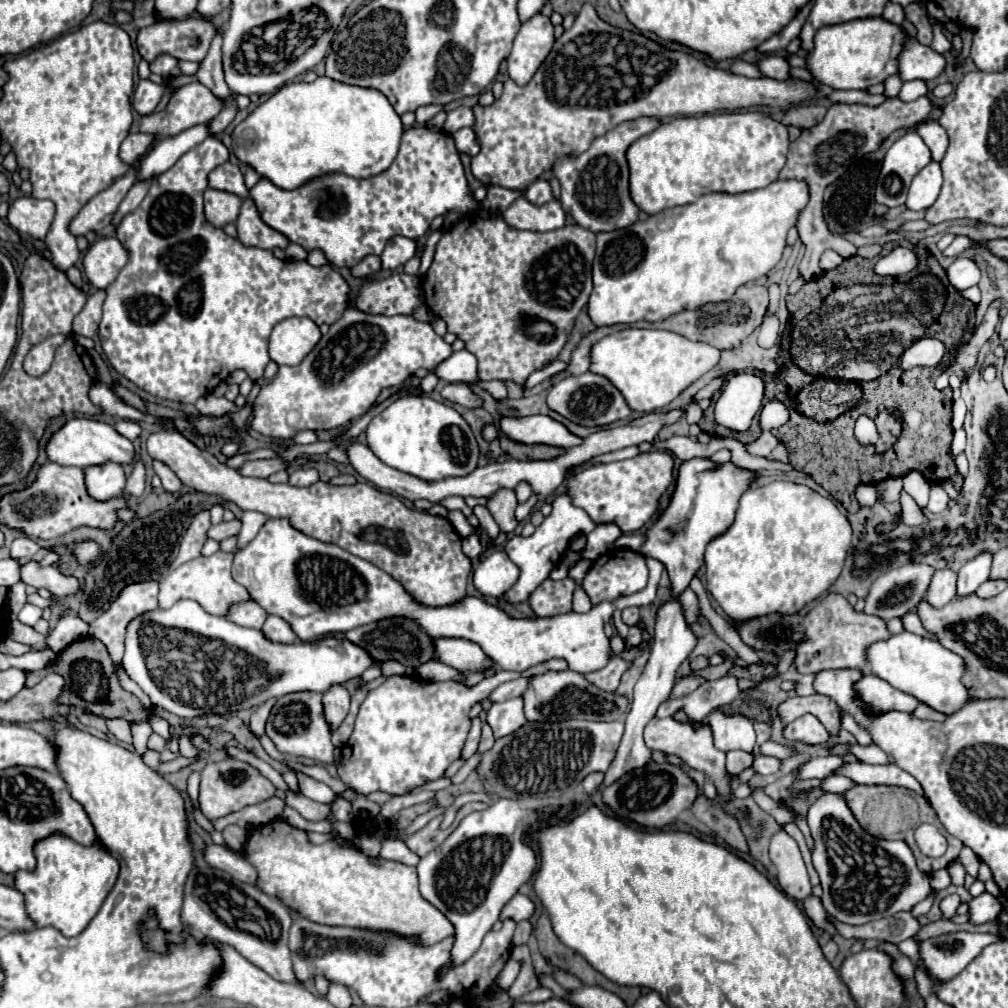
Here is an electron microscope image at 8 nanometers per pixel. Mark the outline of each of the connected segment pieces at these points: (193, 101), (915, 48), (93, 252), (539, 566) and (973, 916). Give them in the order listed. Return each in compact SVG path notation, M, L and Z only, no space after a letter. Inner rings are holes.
M198 81L180 87L168 105L152 115L144 115L140 123L142 133L158 137L174 137L184 129L212 121L224 107L224 101L212 95L212 91Z
M906 39L904 49L900 51L898 77L902 81L936 79L944 71L944 57L932 51L928 45L922 45L918 39Z
M104 237L92 243L84 253L84 271L88 281L98 287L106 289L114 279L116 273L126 265L128 251L116 237Z
M560 493L554 497L552 501L552 513L542 521L540 527L536 527L536 531L530 537L522 537L522 539L508 539L504 545L504 551L508 553L508 557L512 559L512 563L520 569L520 577L516 581L516 585L512 585L512 589L508 589L508 593L504 593L500 597L502 603L508 605L518 605L518 603L528 603L532 591L544 581L548 579L550 571L558 565L560 557L566 553L570 537L578 535L578 533L590 533L596 527L596 523L578 507L572 505L570 497L566 493Z
M982 893L980 897L974 897L968 903L968 913L970 913L970 923L972 925L982 925L988 921L994 921L1000 913L1000 903L994 895Z

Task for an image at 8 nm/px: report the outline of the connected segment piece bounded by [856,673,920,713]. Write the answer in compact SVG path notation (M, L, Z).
M866 673L856 683L856 691L860 693L860 697L864 701L868 701L872 705L872 709L876 713L884 713L890 709L912 713L916 709L916 705L920 703L920 701L916 701L916 697L894 689L884 679L878 679L876 675L870 675L870 673Z

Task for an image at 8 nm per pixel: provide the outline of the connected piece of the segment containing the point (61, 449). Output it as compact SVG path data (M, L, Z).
M84 417L70 419L58 433L54 433L46 447L46 453L48 453L50 461L54 461L58 465L74 465L80 469L86 469L92 465L106 465L106 463L118 463L122 467L128 467L134 463L134 457L136 457L132 441L128 441L126 437L116 433L116 429L112 425L108 425L104 421L84 419Z

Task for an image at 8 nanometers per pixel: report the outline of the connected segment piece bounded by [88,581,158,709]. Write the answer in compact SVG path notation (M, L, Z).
M156 581L128 585L128 587L120 593L120 597L112 603L112 607L110 607L108 611L104 611L104 613L90 625L90 631L88 631L88 635L100 639L100 641L108 647L112 659L114 659L116 665L118 665L118 680L122 683L122 687L124 687L126 691L132 691L135 696L140 697L140 702L143 707L146 707L147 709L153 708L152 702L134 681L130 681L130 679L126 677L126 672L122 666L122 653L124 653L124 631L126 631L128 621L134 619L136 615L142 615L142 613L152 611L152 609L156 609L156 607L158 607L158 583L156 583Z

